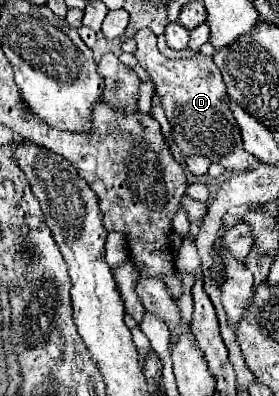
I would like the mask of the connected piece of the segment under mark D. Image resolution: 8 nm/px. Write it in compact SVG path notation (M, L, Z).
M140 28L134 34L136 40L136 60L150 74L160 94L162 108L168 122L172 124L172 138L182 154L202 154L212 162L220 162L228 170L252 170L258 166L258 160L252 158L242 148L240 128L236 118L224 98L228 98L222 74L210 56L198 54L188 60L168 60L156 48L156 36L148 28Z

